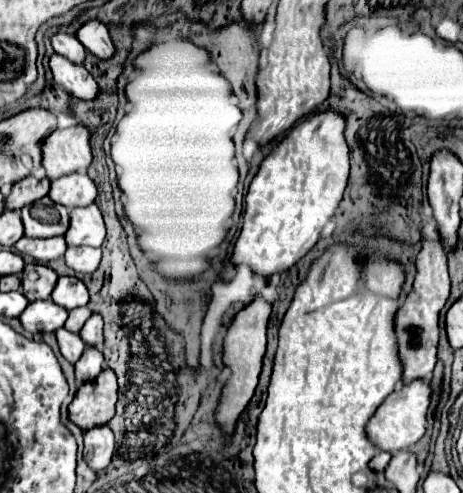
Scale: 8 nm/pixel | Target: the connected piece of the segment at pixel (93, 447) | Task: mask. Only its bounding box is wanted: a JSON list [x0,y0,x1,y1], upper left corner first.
[84,424,116,470]

